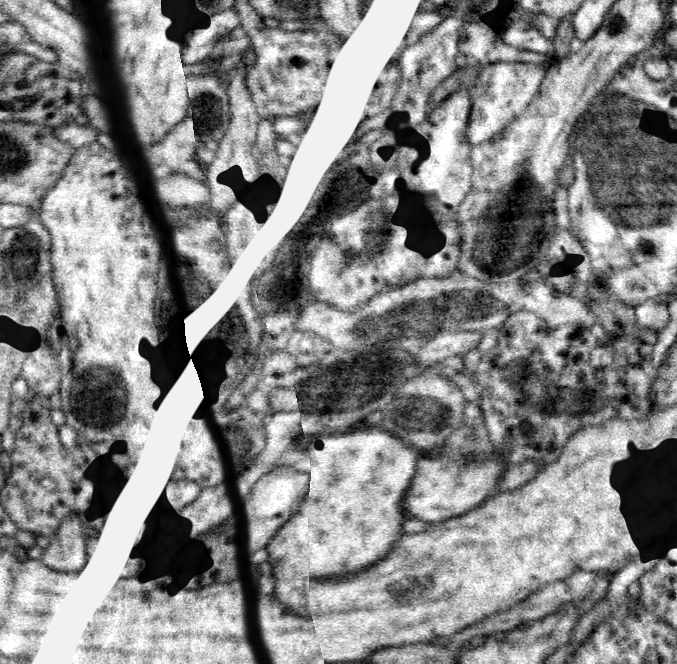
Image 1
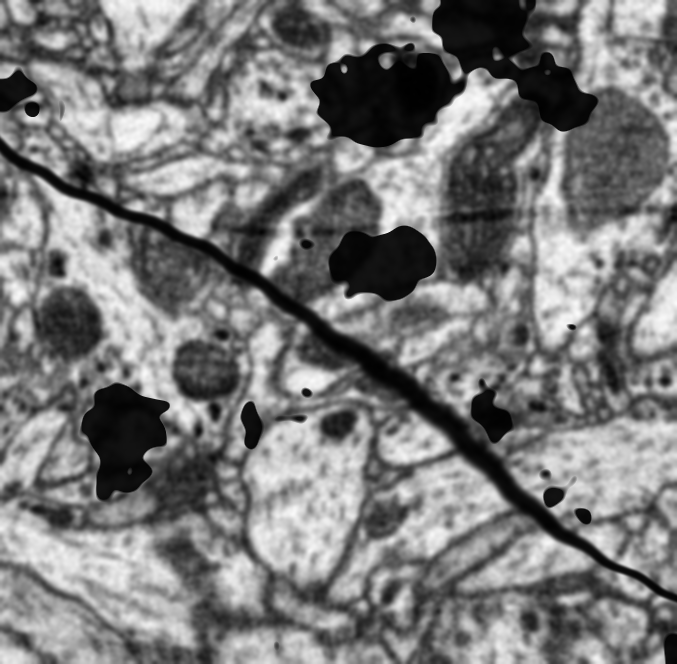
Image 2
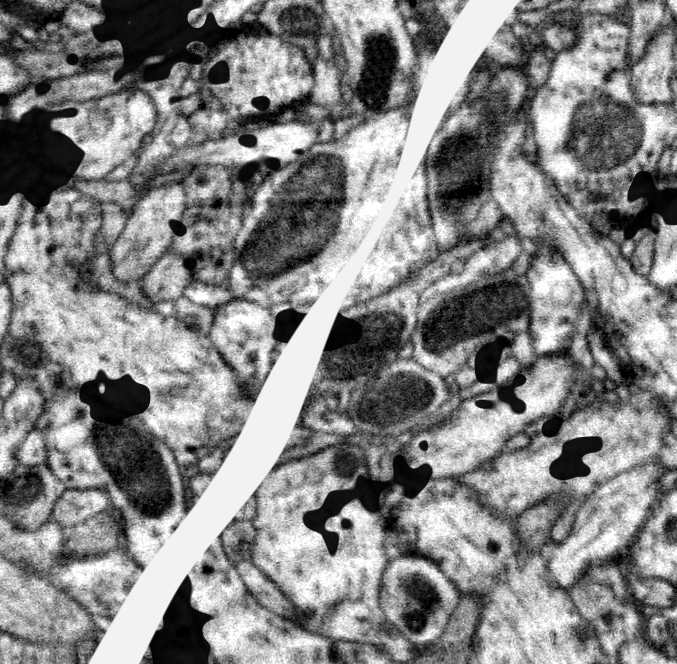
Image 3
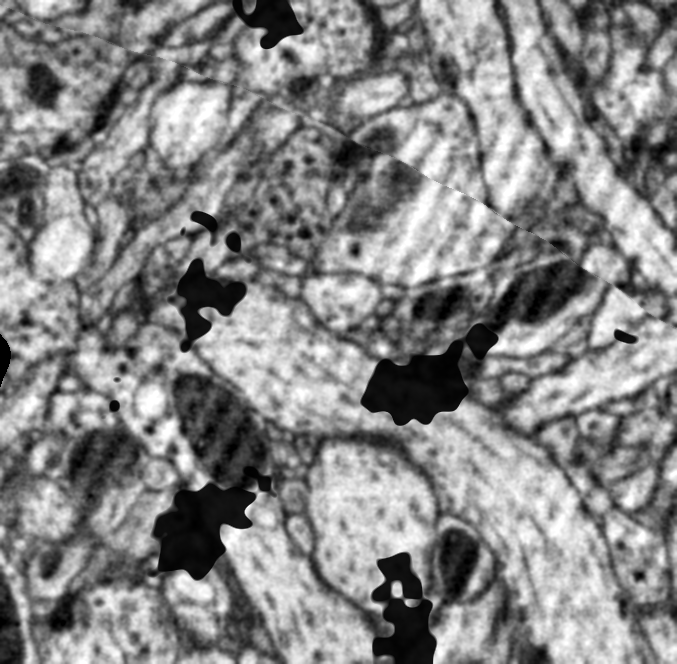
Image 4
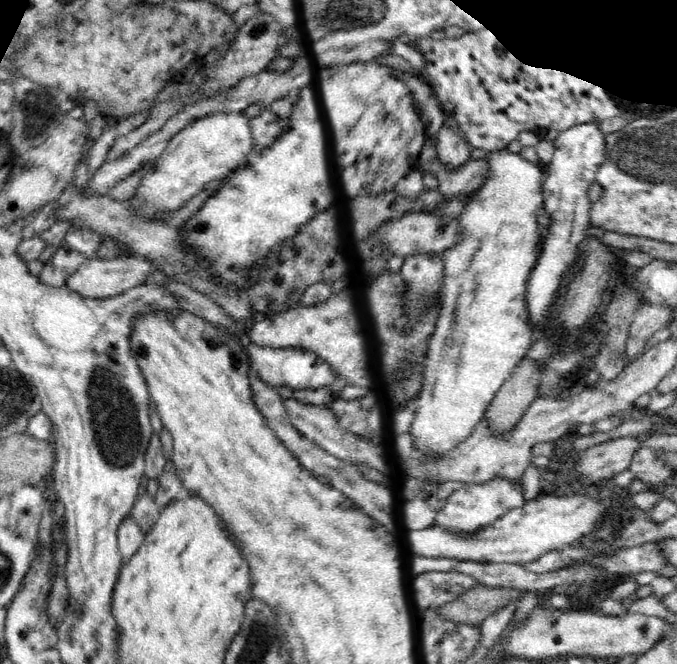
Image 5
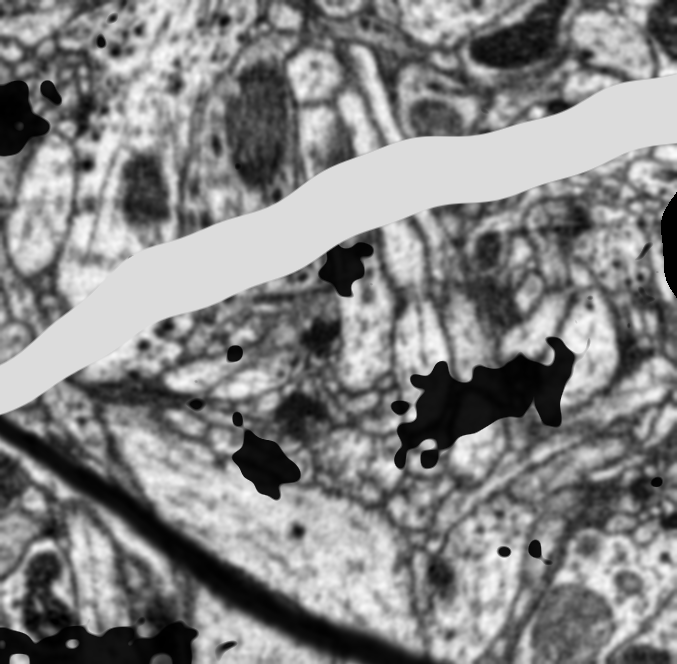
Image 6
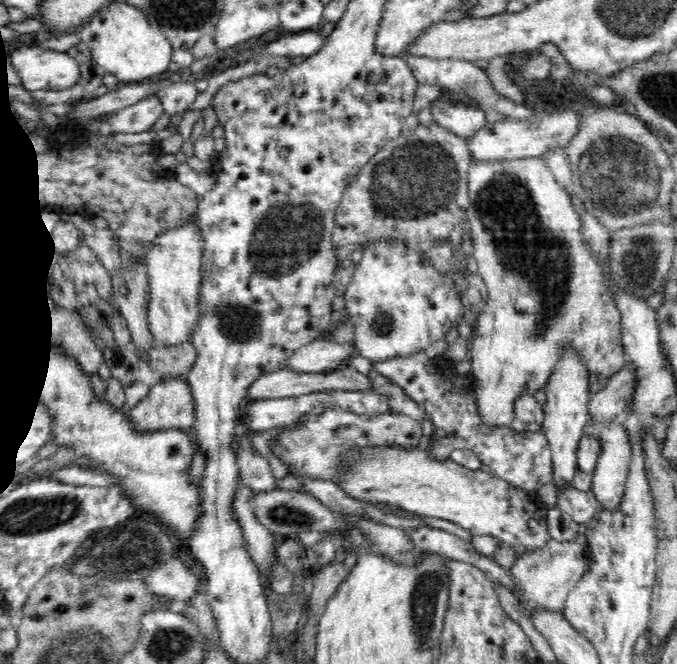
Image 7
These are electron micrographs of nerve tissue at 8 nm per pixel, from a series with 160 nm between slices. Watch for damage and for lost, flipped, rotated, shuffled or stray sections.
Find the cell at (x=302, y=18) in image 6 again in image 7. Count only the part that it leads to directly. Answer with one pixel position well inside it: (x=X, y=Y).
(x=459, y=118)

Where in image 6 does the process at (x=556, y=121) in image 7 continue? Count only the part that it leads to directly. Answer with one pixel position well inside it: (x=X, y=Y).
(x=316, y=70)

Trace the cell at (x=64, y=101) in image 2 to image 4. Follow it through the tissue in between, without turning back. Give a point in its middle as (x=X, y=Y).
(x=188, y=120)

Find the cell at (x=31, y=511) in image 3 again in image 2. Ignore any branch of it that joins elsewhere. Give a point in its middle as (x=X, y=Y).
(x=68, y=461)

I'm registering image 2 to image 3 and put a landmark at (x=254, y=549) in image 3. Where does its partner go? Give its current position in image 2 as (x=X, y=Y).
(x=242, y=540)

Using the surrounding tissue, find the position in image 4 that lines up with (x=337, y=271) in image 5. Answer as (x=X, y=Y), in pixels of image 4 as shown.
(x=341, y=195)

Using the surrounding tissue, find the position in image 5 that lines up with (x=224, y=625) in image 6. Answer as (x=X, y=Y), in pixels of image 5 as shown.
(x=124, y=609)

